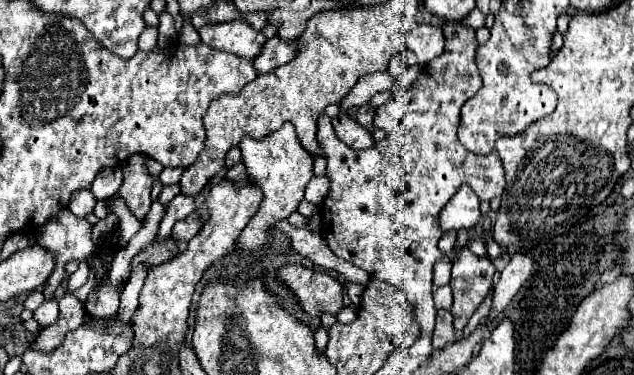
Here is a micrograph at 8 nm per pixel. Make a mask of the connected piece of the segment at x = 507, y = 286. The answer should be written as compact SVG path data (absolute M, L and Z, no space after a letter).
M512 255L510 263L500 273L500 281L494 287L494 299L492 299L492 311L490 317L496 317L504 311L504 307L512 301L512 297L518 293L518 289L526 283L526 279L532 273L536 259L532 255Z

